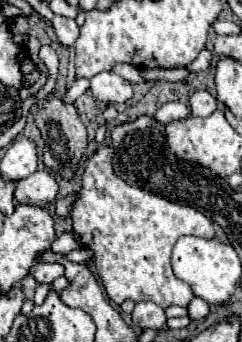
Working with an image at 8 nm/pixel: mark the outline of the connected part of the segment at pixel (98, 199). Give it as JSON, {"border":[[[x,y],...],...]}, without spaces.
{"border":[[[99,146],[87,160],[79,200],[71,212],[73,232],[81,238],[85,248],[95,252],[95,272],[99,274],[107,296],[115,304],[131,298],[135,302],[149,300],[161,308],[171,304],[187,306],[193,300],[193,290],[183,280],[175,278],[171,270],[171,250],[185,234],[213,238],[213,222],[191,206],[175,204],[125,184],[115,176],[111,158],[113,150],[109,146]]]}

